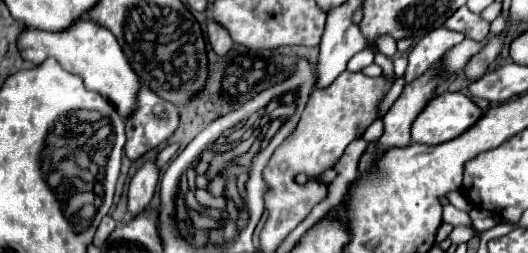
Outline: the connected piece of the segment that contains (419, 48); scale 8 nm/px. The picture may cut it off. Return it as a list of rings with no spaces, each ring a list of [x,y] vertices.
[[[444,26],[428,32],[410,52],[408,56],[408,68],[404,72],[404,82],[410,84],[416,78],[420,78],[434,62],[438,62],[446,50],[460,44],[464,40],[464,34],[452,32]]]

